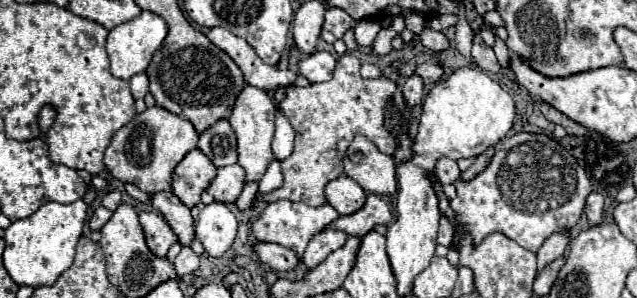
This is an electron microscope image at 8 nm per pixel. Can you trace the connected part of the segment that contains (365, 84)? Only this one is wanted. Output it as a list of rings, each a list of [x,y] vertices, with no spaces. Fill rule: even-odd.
[[[344,54],[334,70],[332,80],[310,84],[306,88],[300,86],[286,86],[286,96],[278,104],[280,112],[288,118],[296,132],[294,152],[290,158],[282,160],[282,174],[284,184],[270,192],[258,194],[260,202],[276,202],[276,200],[292,200],[292,202],[306,202],[310,206],[322,206],[326,202],[324,188],[330,180],[338,178],[342,168],[342,158],[346,154],[348,144],[354,136],[362,134],[370,138],[384,154],[394,154],[396,140],[392,132],[384,126],[386,120],[386,106],[388,100],[396,94],[396,82],[388,78],[366,80],[360,76],[360,62],[352,54]]]

